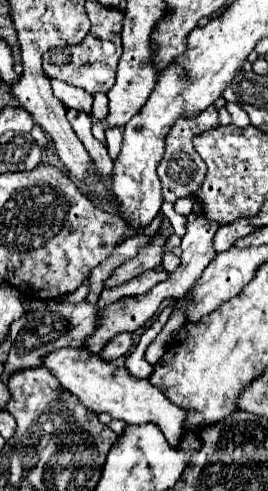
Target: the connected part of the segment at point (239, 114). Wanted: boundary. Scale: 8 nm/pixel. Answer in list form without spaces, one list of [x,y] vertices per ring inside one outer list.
[[[228,102],[226,109],[231,115],[232,123],[238,128],[245,128],[250,125],[250,118],[242,107],[236,102]]]

